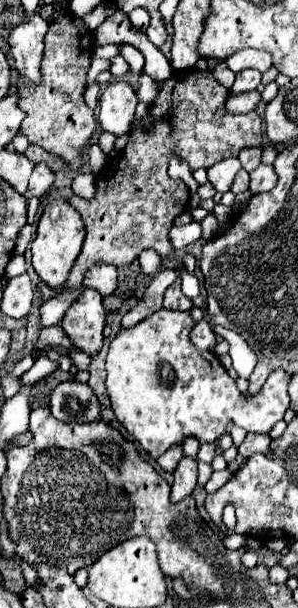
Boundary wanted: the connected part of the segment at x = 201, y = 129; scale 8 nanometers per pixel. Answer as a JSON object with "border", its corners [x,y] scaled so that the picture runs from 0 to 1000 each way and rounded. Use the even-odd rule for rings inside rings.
{"border":[[[634,113],[634,117],[594,120],[594,127],[581,123],[560,133],[547,133],[547,143],[513,169],[513,183],[480,199],[453,202],[453,209],[440,212],[433,238],[393,258],[359,262],[346,278],[332,281],[319,327],[265,327],[252,321],[232,327],[232,334],[258,344],[258,350],[272,354],[272,360],[292,373],[292,390],[285,390],[285,403],[279,403],[211,475],[225,475],[225,479],[265,475],[279,465],[279,452],[292,449],[292,442],[305,442],[319,436],[359,433],[359,436],[399,439],[399,436],[446,433],[480,410],[520,410],[547,423],[567,423],[581,416],[560,383],[567,383],[587,357],[628,344],[634,314],[614,298],[567,294],[567,288],[560,288],[560,271],[567,271],[574,252],[621,262],[641,271],[641,278],[654,281],[668,275],[708,275],[715,268],[728,268],[742,262],[795,258],[802,248],[822,242],[876,238],[876,192],[862,186],[768,189],[755,183],[762,153],[768,150],[755,143],[742,143],[715,130],[715,123],[695,117]]]}

